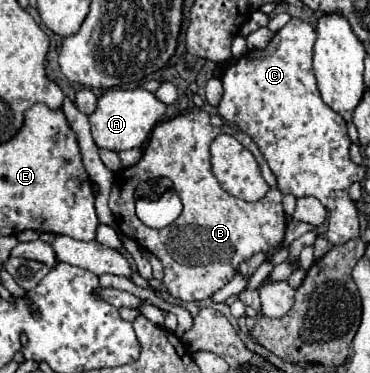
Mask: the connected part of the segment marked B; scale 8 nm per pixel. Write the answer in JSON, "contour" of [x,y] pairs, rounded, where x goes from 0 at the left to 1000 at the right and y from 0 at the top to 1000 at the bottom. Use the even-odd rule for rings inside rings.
{"contour":[[[546,292],[476,308],[416,340],[384,426],[368,442],[314,464],[297,517],[297,560],[330,625],[373,646],[378,662],[395,662],[443,705],[438,759],[465,796],[492,807],[562,802],[578,780],[600,775],[638,737],[654,700],[676,694],[692,678],[724,678],[741,662],[757,662],[773,625],[762,517],[746,507],[746,475],[735,469],[692,383],[627,335],[600,335],[595,346],[573,340],[568,308]],[[595,357],[638,367],[697,426],[708,475],[719,480],[719,491],[730,491],[730,512],[703,539],[670,544],[659,534],[616,523],[568,458],[562,399],[573,373]],[[411,475],[465,480],[465,491],[476,496],[476,517],[486,517],[486,539],[497,539],[497,571],[486,571],[486,582],[443,614],[400,614],[395,603],[378,603],[362,571],[357,496],[373,496],[378,480]]]}

